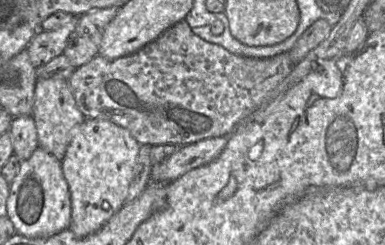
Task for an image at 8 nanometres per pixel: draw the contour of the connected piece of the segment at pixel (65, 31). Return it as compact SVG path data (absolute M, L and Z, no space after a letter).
M71 16L62 27L53 31L39 30L27 46L31 64L38 68L63 54L70 35L75 30L79 16Z

